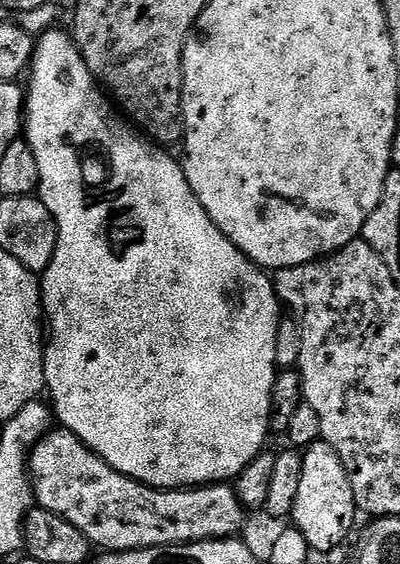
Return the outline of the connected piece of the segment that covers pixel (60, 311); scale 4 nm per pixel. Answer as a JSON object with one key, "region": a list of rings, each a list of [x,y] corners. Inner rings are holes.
{"region":[[[48,30],[38,37],[34,59],[31,61],[29,67],[31,92],[29,88],[25,96],[25,139],[29,142],[33,154],[37,154],[37,170],[39,171],[37,196],[43,201],[43,204],[49,210],[49,214],[55,219],[56,234],[58,236],[52,261],[49,262],[48,268],[41,274],[43,314],[46,327],[49,329],[45,336],[45,347],[43,349],[45,382],[47,383],[45,392],[48,397],[51,395],[49,404],[53,409],[54,419],[77,438],[81,438],[81,442],[85,442],[85,446],[98,454],[113,470],[117,470],[137,482],[148,484],[151,488],[201,488],[205,484],[226,484],[233,482],[241,474],[241,470],[245,470],[245,466],[249,466],[249,462],[253,462],[253,458],[257,458],[265,451],[268,447],[267,436],[270,437],[272,435],[271,395],[273,394],[273,382],[277,375],[277,338],[279,337],[279,326],[281,323],[281,315],[279,316],[281,301],[279,295],[275,292],[272,277],[264,269],[260,268],[258,264],[253,263],[244,252],[237,250],[237,246],[233,246],[233,242],[229,242],[229,238],[225,238],[225,234],[221,234],[221,230],[213,222],[213,218],[209,218],[209,214],[205,214],[205,206],[201,206],[197,194],[193,194],[193,186],[189,186],[189,178],[185,178],[183,165],[169,158],[166,147],[144,138],[120,115],[116,105],[108,99],[99,81],[95,79],[95,75],[91,73],[89,66],[83,61],[83,55],[79,53],[79,47],[75,44],[74,39],[68,33],[66,36],[65,33],[59,31]]]}

